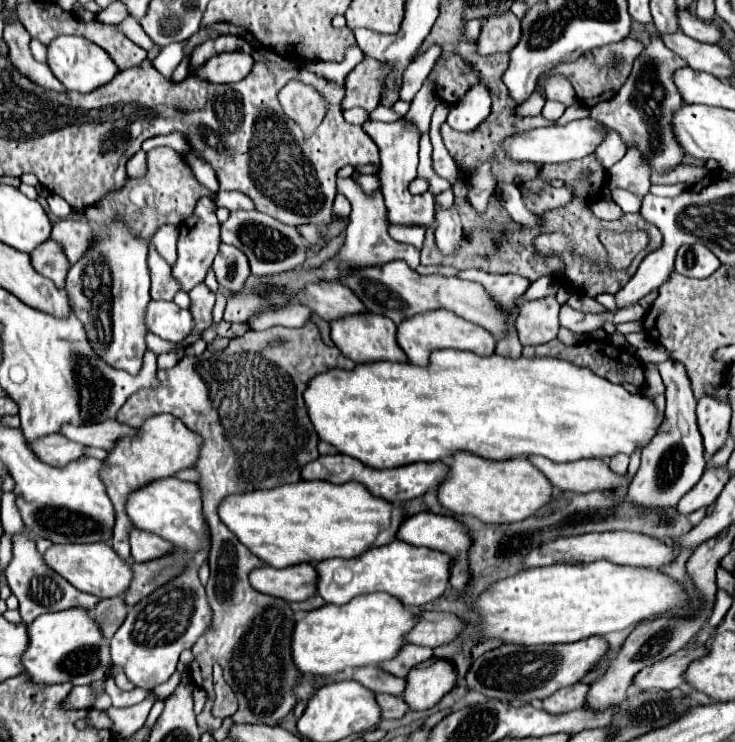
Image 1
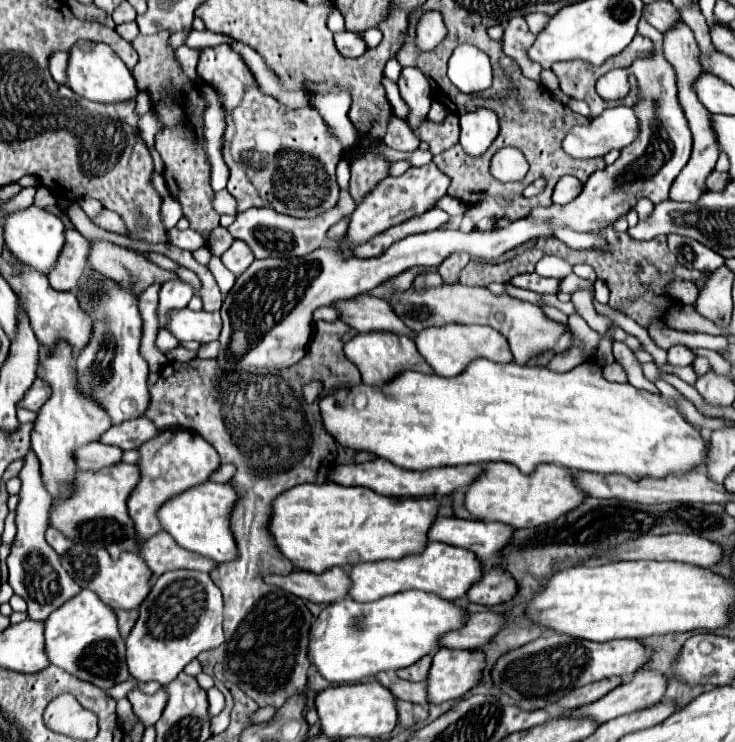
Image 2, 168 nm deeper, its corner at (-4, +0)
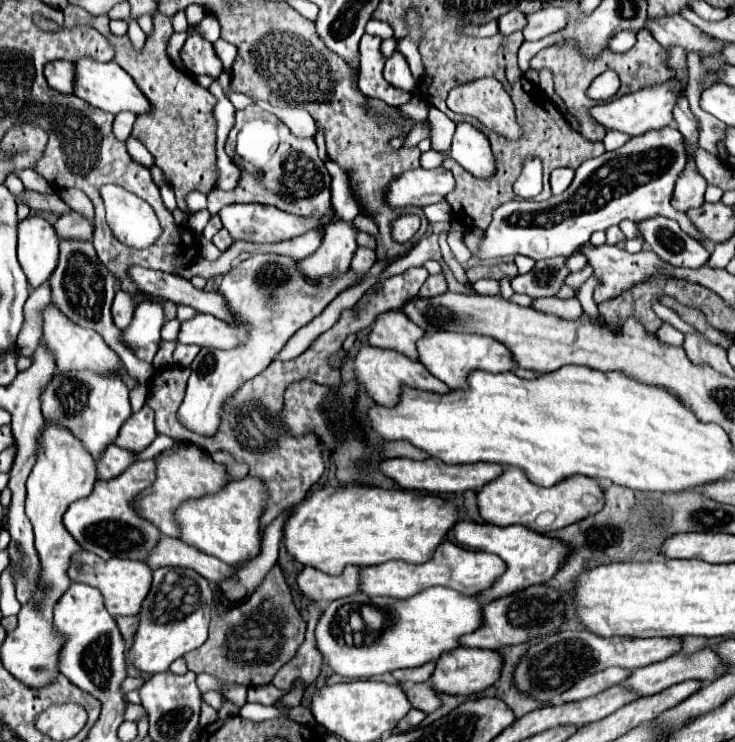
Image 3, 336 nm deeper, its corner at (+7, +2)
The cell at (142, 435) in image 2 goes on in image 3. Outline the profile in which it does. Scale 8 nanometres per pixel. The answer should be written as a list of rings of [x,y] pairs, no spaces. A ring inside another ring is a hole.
[[[145,405],[141,411],[133,413],[123,423],[123,427],[119,429],[119,435],[113,443],[117,447],[137,453],[137,451],[143,451],[155,437],[157,437],[157,431],[153,425],[153,409]]]

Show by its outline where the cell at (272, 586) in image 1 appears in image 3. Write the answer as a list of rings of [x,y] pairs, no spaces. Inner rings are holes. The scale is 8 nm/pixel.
[[[347,565],[341,575],[325,575],[313,567],[305,567],[297,575],[297,585],[311,601],[335,601],[359,589],[359,567]]]

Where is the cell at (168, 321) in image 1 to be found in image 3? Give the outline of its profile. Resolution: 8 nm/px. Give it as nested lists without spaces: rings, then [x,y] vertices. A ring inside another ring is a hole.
[[[195,313],[193,319],[181,321],[179,343],[213,347],[213,349],[231,349],[245,339],[245,333],[213,315]]]

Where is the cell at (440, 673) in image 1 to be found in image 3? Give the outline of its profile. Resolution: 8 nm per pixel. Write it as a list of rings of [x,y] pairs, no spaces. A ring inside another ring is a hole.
[[[457,647],[449,653],[443,653],[437,659],[437,667],[433,671],[431,683],[437,693],[447,693],[447,695],[471,695],[477,691],[483,691],[485,687],[493,685],[499,679],[501,673],[501,657],[495,651],[485,651],[485,649],[469,649],[469,647]]]

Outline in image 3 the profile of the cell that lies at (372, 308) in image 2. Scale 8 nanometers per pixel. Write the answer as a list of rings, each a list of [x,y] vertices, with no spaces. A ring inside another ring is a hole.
[[[385,311],[375,317],[369,333],[369,345],[399,351],[417,359],[415,341],[423,337],[423,329],[407,319],[403,311]]]

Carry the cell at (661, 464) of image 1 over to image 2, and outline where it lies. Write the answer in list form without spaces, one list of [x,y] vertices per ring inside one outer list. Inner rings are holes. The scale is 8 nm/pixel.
[[[674,345],[672,349],[668,349],[668,363],[672,363],[672,365],[680,365],[680,367],[690,365],[694,361],[694,357],[696,357],[694,351],[688,349],[686,345]]]

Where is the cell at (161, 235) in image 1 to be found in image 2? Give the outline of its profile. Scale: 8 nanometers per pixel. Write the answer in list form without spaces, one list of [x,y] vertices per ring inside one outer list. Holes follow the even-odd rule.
[[[180,266],[178,277],[189,283],[194,288],[195,294],[198,293],[201,288],[201,282],[195,273],[193,273],[189,269],[186,269],[185,267]]]

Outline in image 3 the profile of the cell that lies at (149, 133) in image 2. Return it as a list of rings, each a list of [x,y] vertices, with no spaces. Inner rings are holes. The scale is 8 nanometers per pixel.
[[[129,137],[125,143],[127,143],[129,155],[131,155],[137,163],[143,163],[143,167],[151,167],[151,165],[153,165],[153,157],[151,157],[151,153],[145,149],[143,143],[135,141],[135,137]]]

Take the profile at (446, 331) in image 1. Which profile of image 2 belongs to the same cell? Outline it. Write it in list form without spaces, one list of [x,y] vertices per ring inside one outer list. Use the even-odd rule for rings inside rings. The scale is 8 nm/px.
[[[448,325],[448,327],[430,327],[428,331],[420,331],[416,337],[416,347],[420,355],[428,361],[428,365],[440,375],[440,377],[456,377],[460,375],[470,361],[484,357],[494,363],[510,363],[514,361],[512,351],[508,347],[508,341],[496,333],[492,327],[482,325]]]

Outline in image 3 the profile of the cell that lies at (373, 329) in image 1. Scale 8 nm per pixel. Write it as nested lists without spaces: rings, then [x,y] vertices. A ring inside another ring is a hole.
[[[371,345],[359,347],[357,357],[355,357],[355,377],[357,377],[357,383],[363,385],[367,395],[373,401],[377,401],[379,405],[395,405],[399,399],[401,385],[427,389],[427,391],[435,391],[435,393],[447,393],[449,391],[449,387],[443,381],[439,381],[437,377],[433,377],[419,361],[413,361],[413,359],[405,357],[403,353],[397,353],[393,349],[379,349],[379,347],[371,347]]]

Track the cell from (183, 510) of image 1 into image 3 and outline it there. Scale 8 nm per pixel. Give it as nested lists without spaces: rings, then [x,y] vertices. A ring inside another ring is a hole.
[[[245,477],[241,481],[227,483],[219,493],[183,501],[175,509],[175,521],[181,531],[179,539],[207,555],[225,561],[227,565],[237,565],[247,557],[255,557],[261,551],[259,517],[263,513],[263,507],[265,507],[265,487],[257,479]]]

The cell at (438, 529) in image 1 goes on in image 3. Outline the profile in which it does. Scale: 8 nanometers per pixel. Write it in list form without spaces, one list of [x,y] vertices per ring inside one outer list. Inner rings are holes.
[[[459,521],[455,523],[449,533],[447,533],[447,541],[451,543],[457,543],[457,545],[465,545],[469,549],[479,549],[479,551],[489,551],[489,553],[495,553],[499,555],[507,569],[501,577],[497,577],[497,581],[481,591],[481,595],[477,595],[477,599],[481,603],[489,603],[489,601],[495,601],[495,599],[501,599],[505,595],[511,595],[511,593],[517,593],[517,591],[523,591],[535,583],[543,583],[543,581],[549,581],[557,569],[561,567],[561,561],[565,559],[567,555],[567,547],[557,541],[557,539],[549,539],[545,535],[539,535],[535,531],[529,531],[527,527],[523,525],[507,525],[507,527],[495,527],[491,523],[469,523],[469,521]]]

